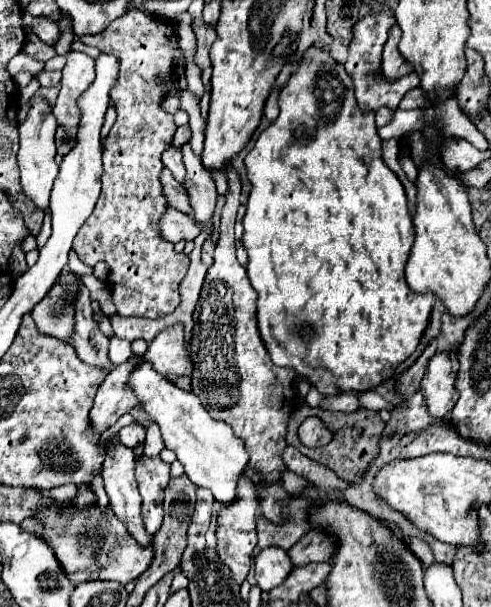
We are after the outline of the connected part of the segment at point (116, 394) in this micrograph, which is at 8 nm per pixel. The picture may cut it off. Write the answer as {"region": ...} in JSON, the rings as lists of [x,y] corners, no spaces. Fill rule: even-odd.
{"region":[[[136,358],[114,366],[114,370],[100,384],[90,410],[92,428],[96,434],[108,430],[124,412],[130,412],[134,406],[138,406],[136,394],[128,392],[128,376],[132,374],[132,366],[136,368]]]}

